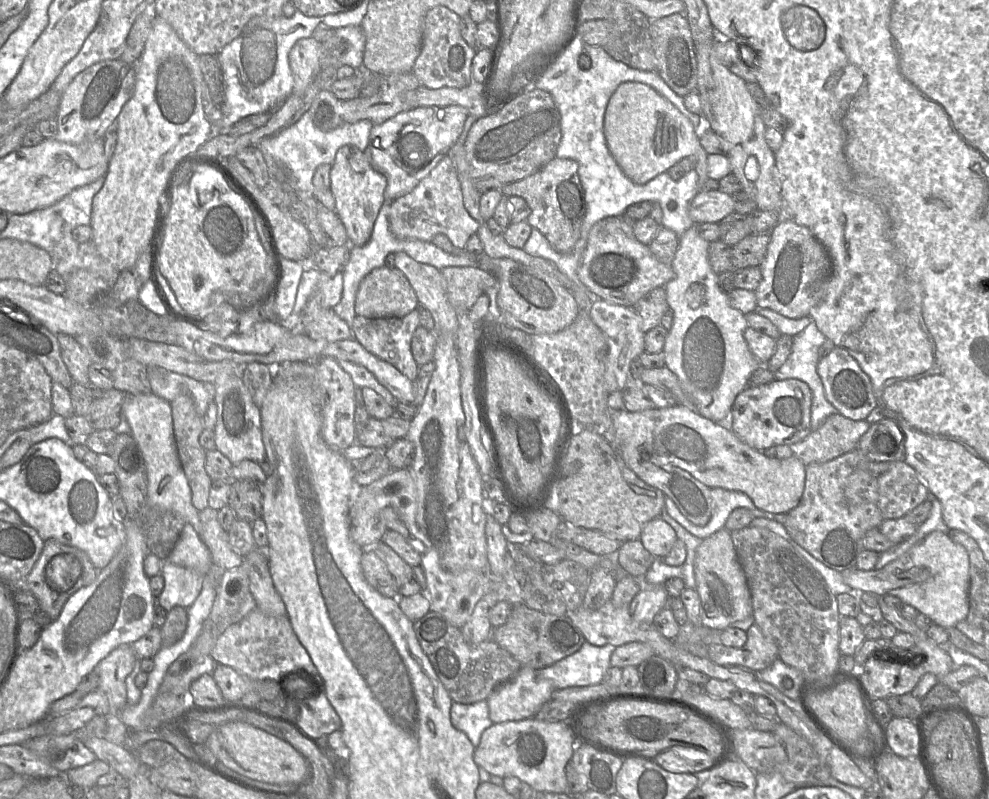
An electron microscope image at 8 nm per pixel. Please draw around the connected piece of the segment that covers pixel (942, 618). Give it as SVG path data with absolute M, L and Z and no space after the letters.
M933 531L918 545L881 569L864 571L853 568L841 572L845 584L855 592L896 596L945 629L956 627L968 616L969 557L966 549L953 542L948 533Z

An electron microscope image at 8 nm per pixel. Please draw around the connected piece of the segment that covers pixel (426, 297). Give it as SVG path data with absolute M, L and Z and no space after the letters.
M405 252L395 253L395 268L407 278L419 305L431 313L436 332L452 335L455 340L457 312L449 303L447 283L442 273L431 265L415 261Z

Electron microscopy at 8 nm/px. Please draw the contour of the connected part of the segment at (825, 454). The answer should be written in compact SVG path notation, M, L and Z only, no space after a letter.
M834 413L827 417L818 429L812 430L805 438L790 445L790 448L793 455L805 465L824 463L855 449L860 438L869 428L870 424L866 420L852 420L839 413Z

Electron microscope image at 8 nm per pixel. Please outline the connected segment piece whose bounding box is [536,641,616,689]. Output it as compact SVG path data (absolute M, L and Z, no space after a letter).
M585 641L574 654L536 671L542 678L549 680L555 689L597 685L602 682L610 667L610 658L615 648L612 645L595 646Z

